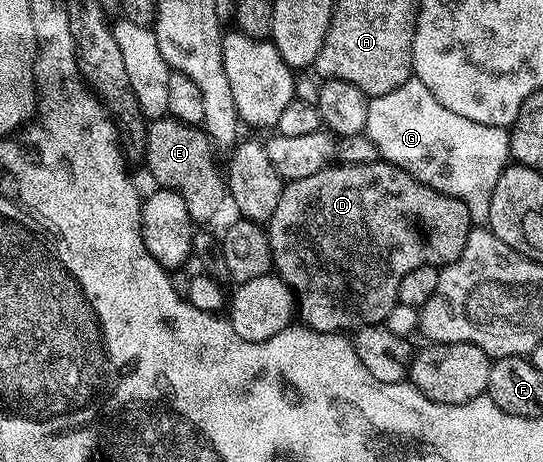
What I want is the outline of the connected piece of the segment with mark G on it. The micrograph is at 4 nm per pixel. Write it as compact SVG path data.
M411 77L404 85L392 89L392 93L376 95L370 99L364 133L370 138L372 145L376 145L379 156L385 162L404 169L412 177L440 193L464 201L471 224L482 225L489 220L492 189L496 189L500 173L511 162L510 133L507 128L480 125L480 121L468 121L468 117L460 117L460 113L444 109L444 105L440 105L440 101L436 101L436 97L428 93L419 79Z

